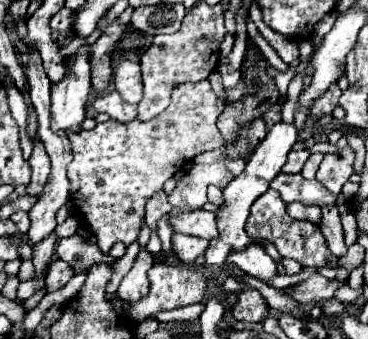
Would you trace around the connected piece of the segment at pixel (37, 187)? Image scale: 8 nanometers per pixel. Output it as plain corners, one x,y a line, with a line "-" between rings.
40,140
34,142
34,152
30,158
30,166
32,166
32,180
26,186
26,194
30,196
38,196
44,190
46,178
50,174
50,158
44,150
44,144

